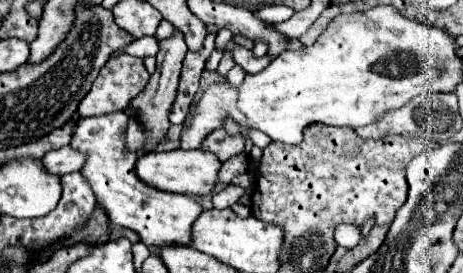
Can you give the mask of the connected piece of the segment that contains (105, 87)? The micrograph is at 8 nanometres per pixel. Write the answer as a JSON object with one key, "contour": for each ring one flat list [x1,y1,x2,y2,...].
{"contour":[[121,54,119,58,109,60,101,68,93,88,81,100,77,114,79,116,103,116,103,114,113,114,117,110,125,110,131,104,131,100,147,86,147,82,149,82,149,72,143,64,143,58,131,56,131,54]]}

